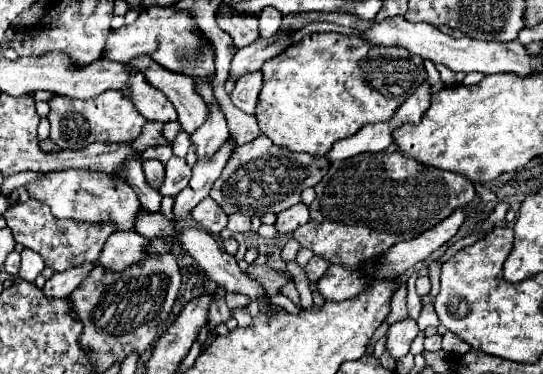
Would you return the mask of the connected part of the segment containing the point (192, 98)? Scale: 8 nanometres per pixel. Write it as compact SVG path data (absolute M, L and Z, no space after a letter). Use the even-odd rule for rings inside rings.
M136 57L132 61L124 63L128 73L144 73L146 81L160 89L176 107L180 127L191 135L202 125L206 117L206 103L202 97L194 91L194 79L180 77L180 73L168 73L166 69L160 69L150 57Z

